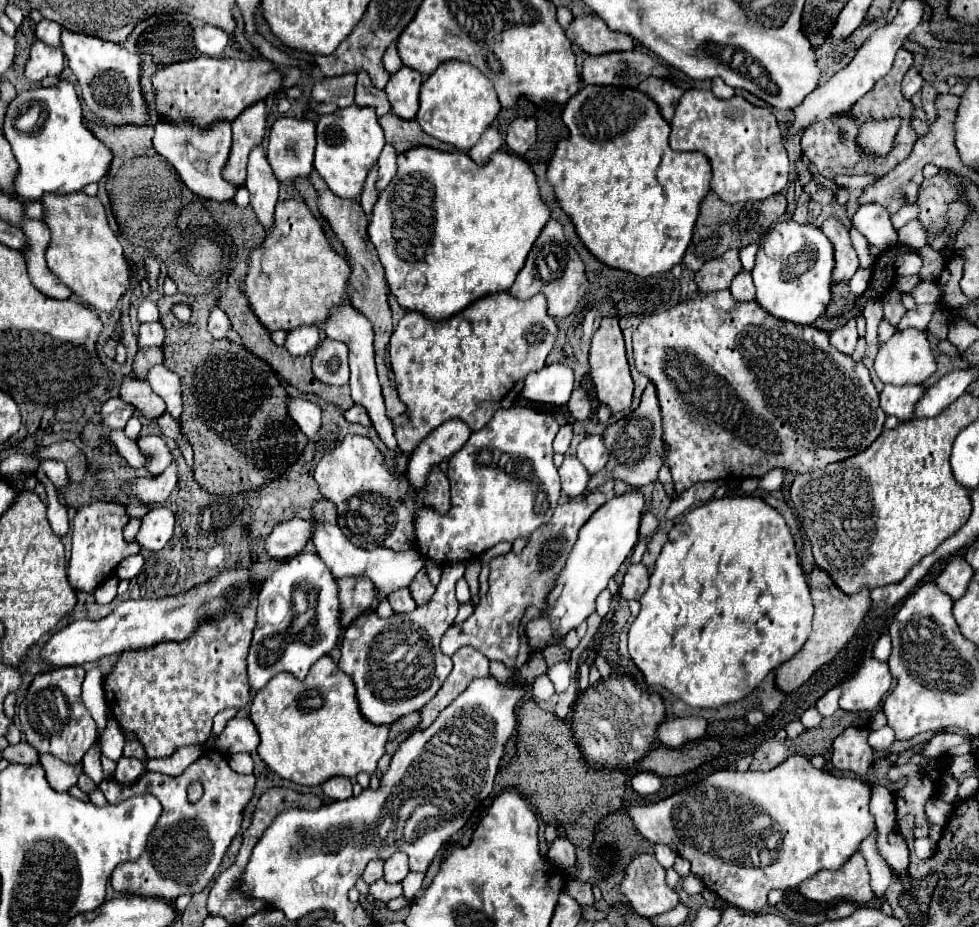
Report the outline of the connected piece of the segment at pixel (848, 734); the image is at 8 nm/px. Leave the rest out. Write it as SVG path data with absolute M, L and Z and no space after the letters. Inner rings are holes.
M858 727L844 729L834 741L832 765L838 771L864 777L874 761L872 747L868 745L868 735L870 729L858 729Z

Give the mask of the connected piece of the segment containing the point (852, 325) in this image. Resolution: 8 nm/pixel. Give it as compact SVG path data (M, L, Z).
M850 319L846 325L836 329L836 331L830 335L832 347L836 347L836 349L838 349L840 353L844 353L844 355L852 355L852 351L854 351L854 347L856 347L856 341L858 341L856 319Z

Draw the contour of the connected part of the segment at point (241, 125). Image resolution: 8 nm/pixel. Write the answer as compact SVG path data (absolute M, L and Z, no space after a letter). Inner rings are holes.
M252 103L244 115L238 115L232 121L232 133L234 143L224 169L224 177L240 187L246 179L246 163L252 147L256 147L256 143L262 143L266 135L266 103Z

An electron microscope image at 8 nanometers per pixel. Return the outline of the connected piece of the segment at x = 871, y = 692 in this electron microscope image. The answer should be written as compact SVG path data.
M866 657L856 677L844 685L840 707L844 711L872 711L888 693L890 683L892 675L888 665L876 661L874 657Z

